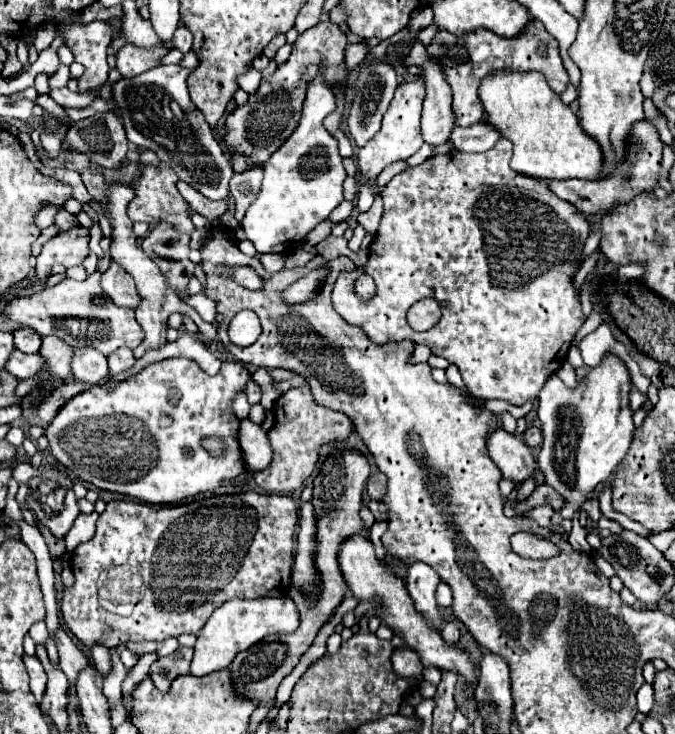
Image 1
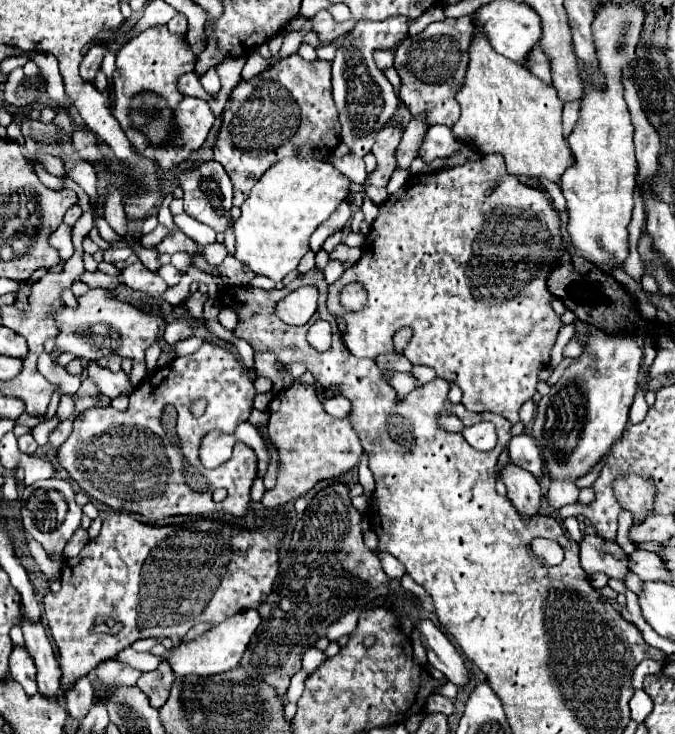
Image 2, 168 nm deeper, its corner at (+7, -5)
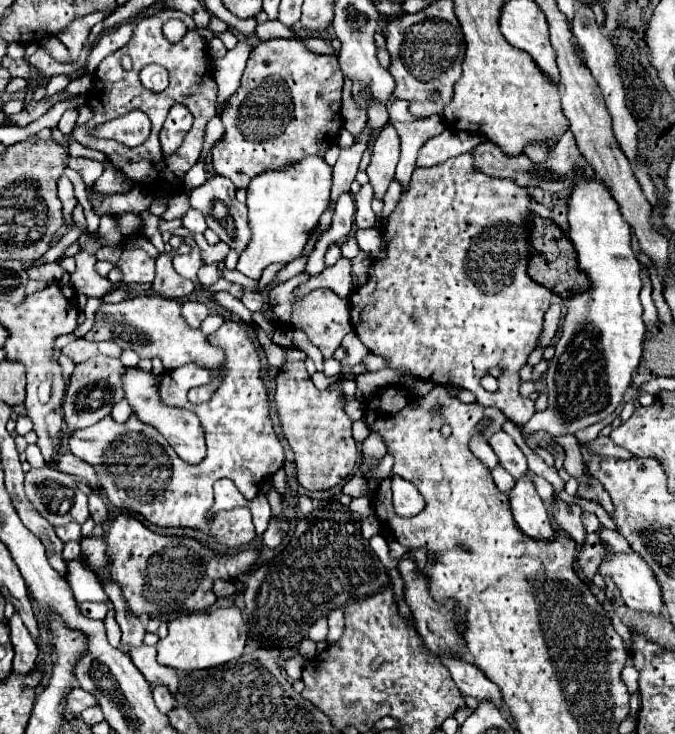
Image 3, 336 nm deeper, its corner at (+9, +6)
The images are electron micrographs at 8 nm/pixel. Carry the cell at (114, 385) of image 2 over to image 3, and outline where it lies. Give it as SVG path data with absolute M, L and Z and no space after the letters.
M127 368L127 372L123 374L123 388L125 388L125 398L133 408L133 414L139 416L139 420L143 424L149 424L153 428L157 428L157 432L169 442L171 448L181 446L181 460L185 460L187 464L199 464L205 458L205 438L201 432L201 424L199 418L183 408L173 408L167 406L159 392L157 392L157 378L151 372L143 372L137 368Z

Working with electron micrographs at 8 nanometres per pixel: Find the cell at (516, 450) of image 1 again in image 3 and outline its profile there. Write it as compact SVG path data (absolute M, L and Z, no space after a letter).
M517 480L515 488L509 494L509 502L515 524L525 536L533 540L553 540L555 532L549 522L545 504L529 480Z

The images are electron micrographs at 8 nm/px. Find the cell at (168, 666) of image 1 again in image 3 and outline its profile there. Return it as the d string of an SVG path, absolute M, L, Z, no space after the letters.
M165 686L153 688L153 698L155 698L157 708L159 708L163 714L169 714L169 712L173 710L173 704L177 704L177 702L171 698L169 690L165 690Z

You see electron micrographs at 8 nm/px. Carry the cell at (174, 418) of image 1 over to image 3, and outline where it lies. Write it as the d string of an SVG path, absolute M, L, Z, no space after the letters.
M227 318L225 324L209 336L213 346L225 352L225 378L213 396L203 404L191 404L187 392L195 386L211 382L211 374L195 364L185 364L177 370L161 376L159 394L165 404L191 410L199 416L207 440L207 456L201 464L185 464L175 450L165 444L163 436L151 426L137 420L135 414L125 424L117 424L111 416L101 422L77 430L69 438L69 448L75 456L89 462L101 480L101 492L109 502L127 514L139 514L151 524L171 528L195 528L217 538L225 548L243 548L257 534L251 522L249 508L221 510L207 522L203 516L213 506L213 484L219 478L231 478L245 500L253 500L259 494L263 482L267 482L285 462L285 452L275 436L269 418L267 386L261 378L259 352L249 338L245 326Z

